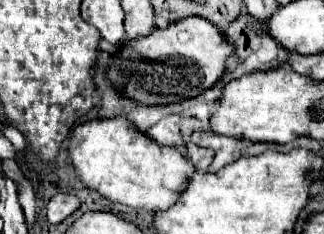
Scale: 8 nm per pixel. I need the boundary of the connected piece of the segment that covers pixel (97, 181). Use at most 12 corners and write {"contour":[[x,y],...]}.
{"contour":[[122,116],[76,126],[76,176],[154,212],[178,200],[190,158]]}

